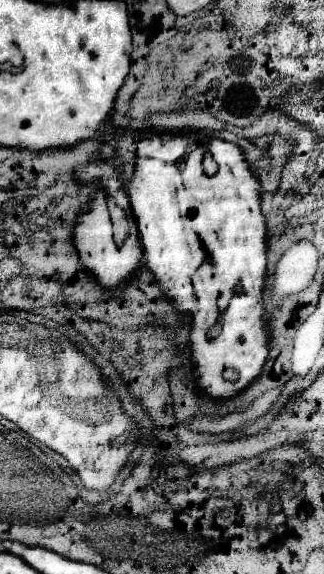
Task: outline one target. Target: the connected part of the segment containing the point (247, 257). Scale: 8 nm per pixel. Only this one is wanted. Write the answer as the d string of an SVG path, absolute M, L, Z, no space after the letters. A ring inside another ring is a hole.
M138 137L136 171L134 171L134 177L130 181L128 199L130 199L130 205L134 207L132 213L134 213L134 219L138 223L138 231L140 231L142 245L144 245L144 265L154 273L158 283L164 287L164 293L174 301L176 309L182 311L182 313L190 313L192 315L192 327L194 327L192 333L190 333L190 339L192 339L192 361L194 361L192 377L198 381L198 385L210 397L220 399L220 397L236 395L238 391L248 387L262 373L262 365L264 365L266 355L268 355L268 333L264 329L266 313L264 313L264 307L262 307L262 283L264 283L264 277L266 277L266 223L264 223L264 217L260 213L260 183L254 177L254 173L250 171L248 163L244 161L244 153L236 145L220 141L220 139L214 139L214 141L206 143L206 145L202 145L202 143L196 143L194 137L174 137L170 141L162 141L160 137L148 137L148 139L146 137L144 139ZM204 151L210 151L214 161L218 163L218 171L212 177L208 177L204 173L204 169L202 169ZM226 369L236 369L238 371L238 381L234 381L234 383L226 381L222 377L222 373Z

